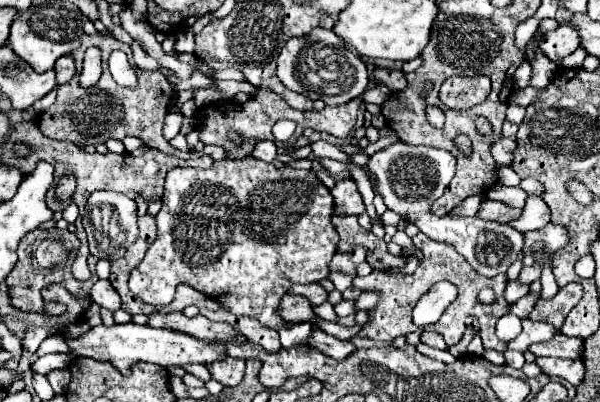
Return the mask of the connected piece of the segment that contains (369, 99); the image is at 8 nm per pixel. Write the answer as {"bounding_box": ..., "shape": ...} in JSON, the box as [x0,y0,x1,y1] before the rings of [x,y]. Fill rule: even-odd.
{"bounding_box":[362,85,390,105],"shape":[[[376,85],[372,89],[366,89],[364,95],[362,95],[364,103],[376,103],[376,105],[382,105],[388,97],[390,97],[390,91],[386,87],[382,87],[382,85]]]}

